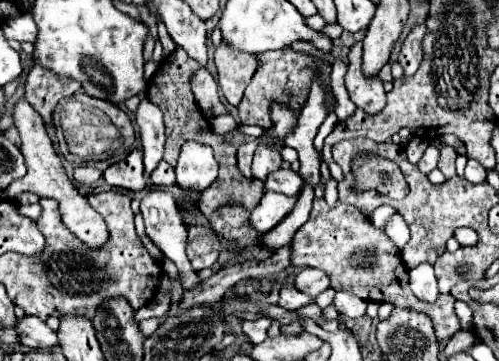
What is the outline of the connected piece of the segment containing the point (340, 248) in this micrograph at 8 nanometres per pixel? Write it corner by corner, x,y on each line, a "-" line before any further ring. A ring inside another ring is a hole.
314,199
308,223
304,223
300,231
296,231
290,243
290,265
292,263
322,269
330,277
334,291
348,291
364,301
390,301
398,307
428,315
434,323
438,341
444,341
460,331
460,319
454,313
454,297
440,295
432,305
414,297
408,287
408,269
400,259
400,251
392,245
388,235
372,227
372,223
352,205
338,203
336,207
328,207
324,199
-
386,269
388,279
380,279

